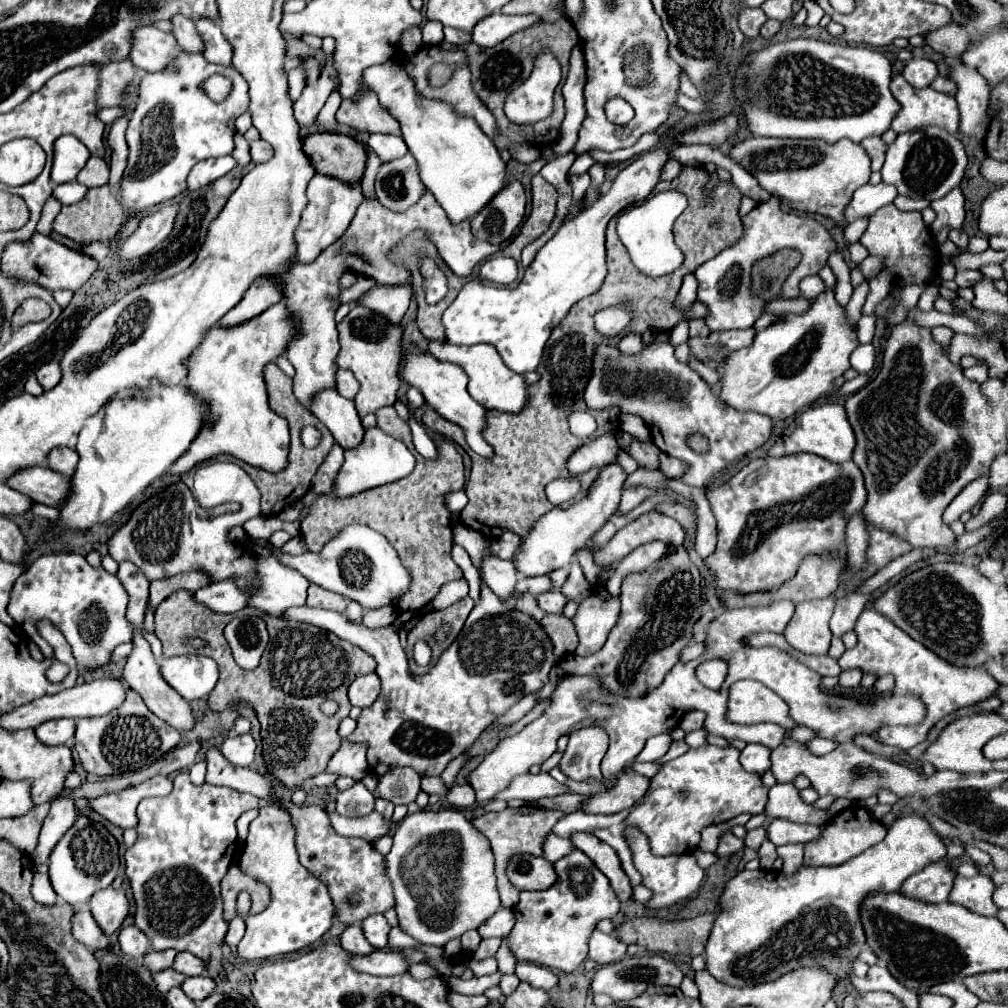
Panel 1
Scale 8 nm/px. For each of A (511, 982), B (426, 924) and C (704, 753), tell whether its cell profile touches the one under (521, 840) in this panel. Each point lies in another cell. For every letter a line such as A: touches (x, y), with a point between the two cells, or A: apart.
A: apart
B: touches (494, 859)
C: touches (559, 820)

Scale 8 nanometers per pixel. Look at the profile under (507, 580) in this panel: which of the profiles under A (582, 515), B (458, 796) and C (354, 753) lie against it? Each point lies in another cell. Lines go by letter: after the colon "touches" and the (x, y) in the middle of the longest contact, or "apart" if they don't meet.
A: touches (516, 568)
B: apart
C: apart

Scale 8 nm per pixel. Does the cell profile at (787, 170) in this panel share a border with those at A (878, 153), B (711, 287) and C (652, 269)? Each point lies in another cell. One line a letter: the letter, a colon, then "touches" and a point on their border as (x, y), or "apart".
A: touches (867, 154)
B: touches (777, 197)
C: apart

